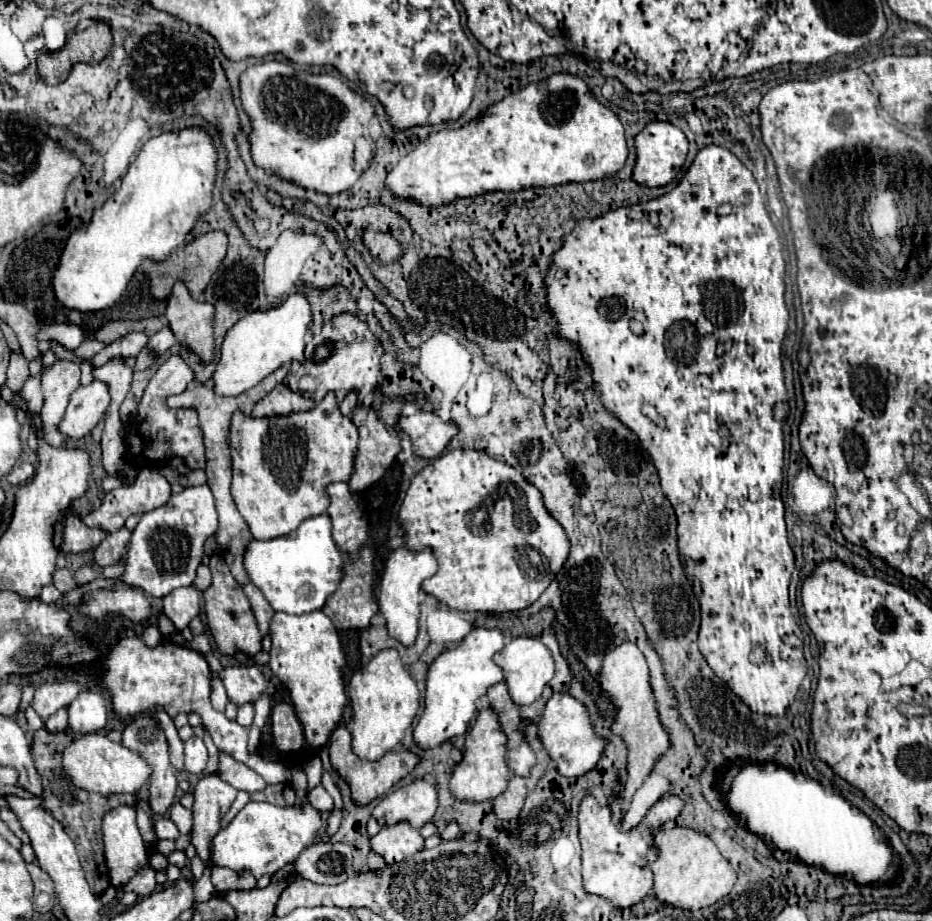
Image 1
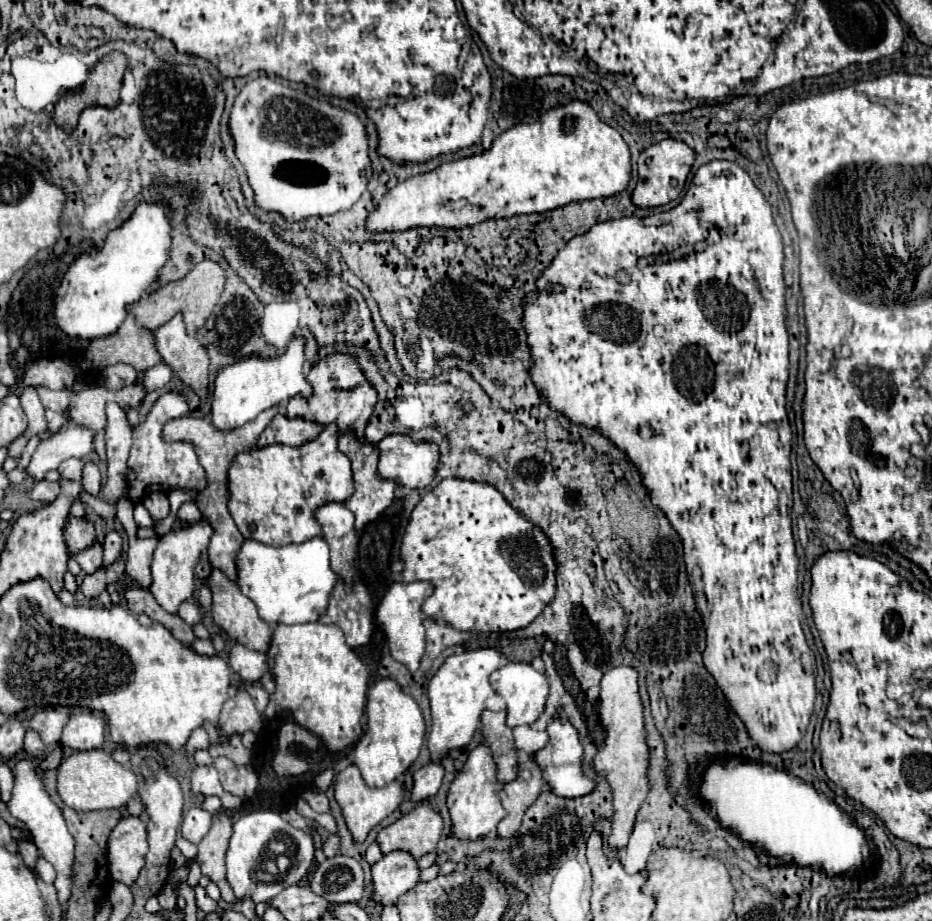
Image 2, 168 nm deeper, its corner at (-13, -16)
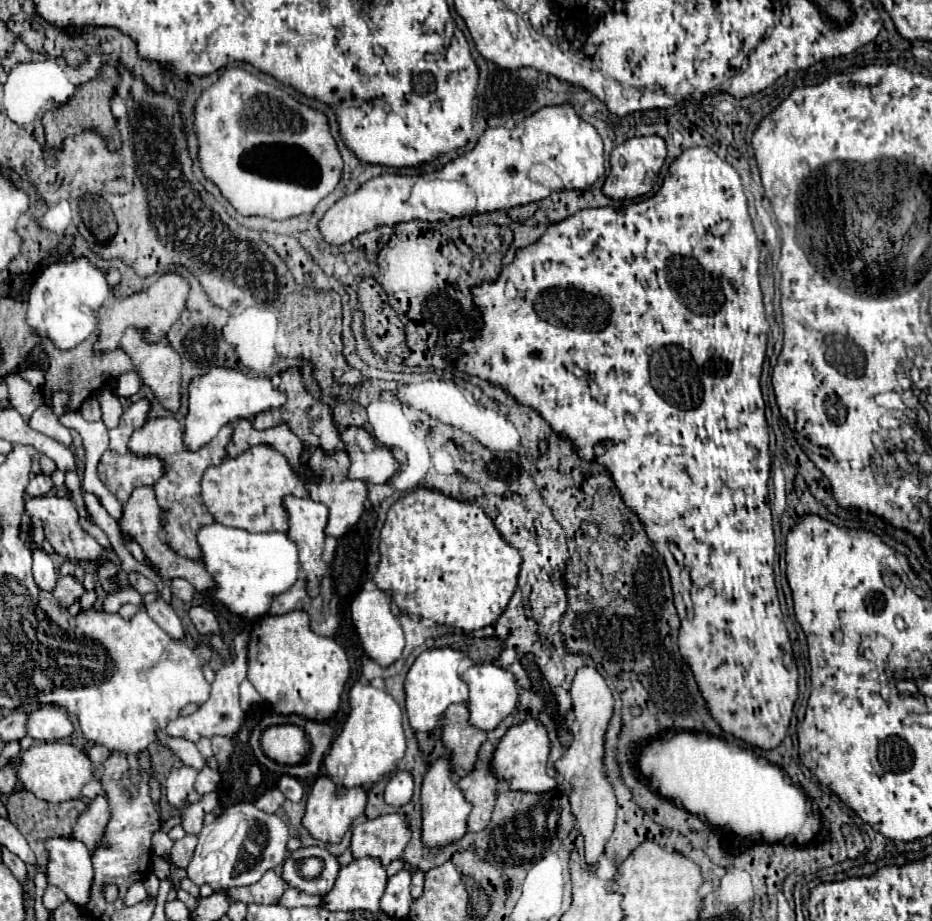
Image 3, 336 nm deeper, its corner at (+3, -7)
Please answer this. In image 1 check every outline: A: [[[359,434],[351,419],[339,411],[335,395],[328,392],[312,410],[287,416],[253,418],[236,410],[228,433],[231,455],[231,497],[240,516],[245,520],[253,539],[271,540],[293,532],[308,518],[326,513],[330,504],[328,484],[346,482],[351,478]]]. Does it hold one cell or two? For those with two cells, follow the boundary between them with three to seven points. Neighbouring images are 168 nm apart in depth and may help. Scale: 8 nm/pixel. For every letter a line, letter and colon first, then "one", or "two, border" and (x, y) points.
A: one

